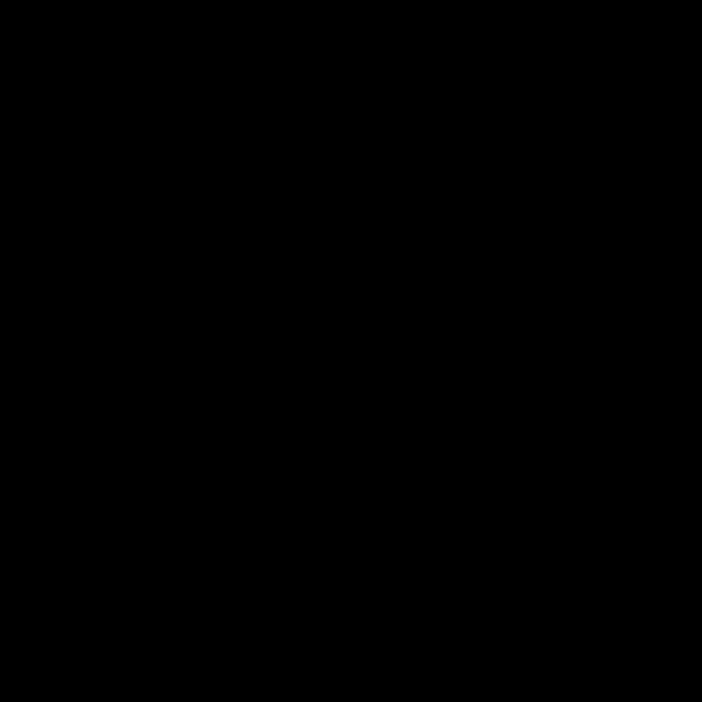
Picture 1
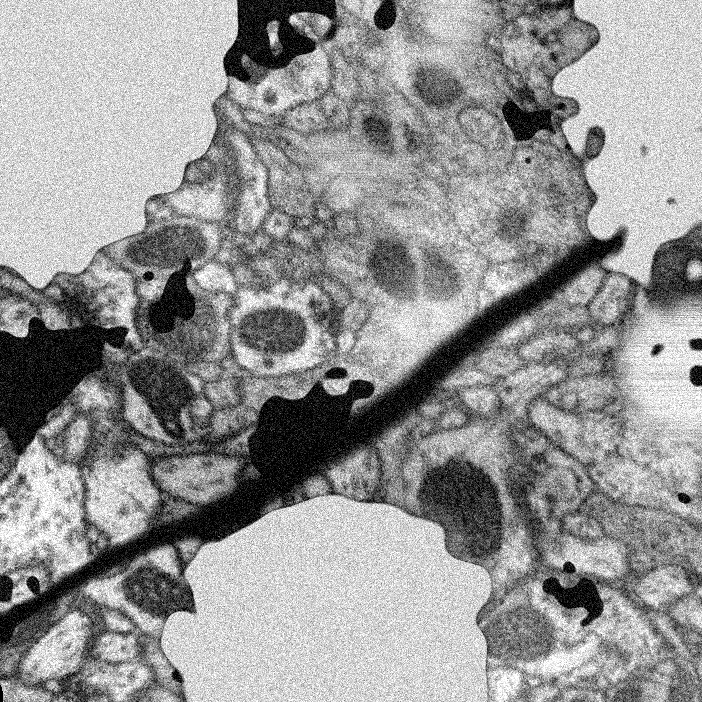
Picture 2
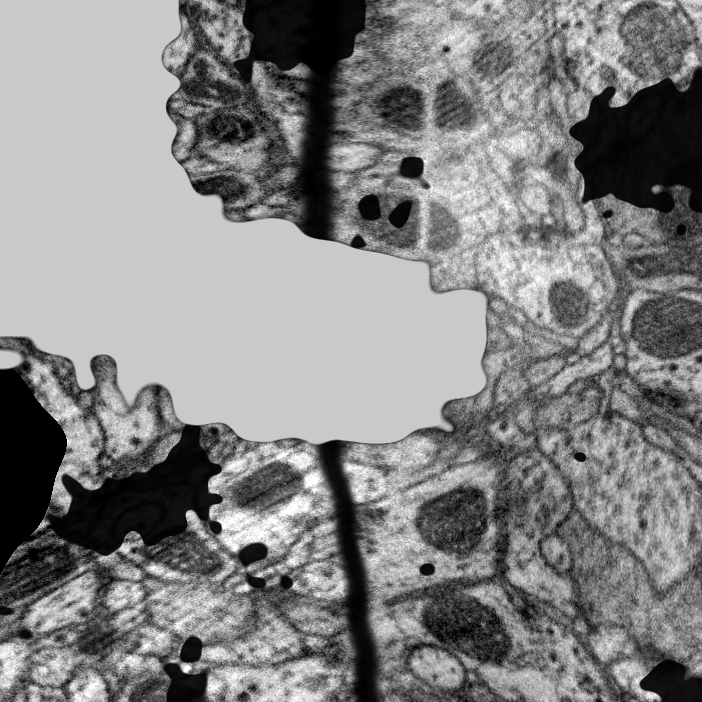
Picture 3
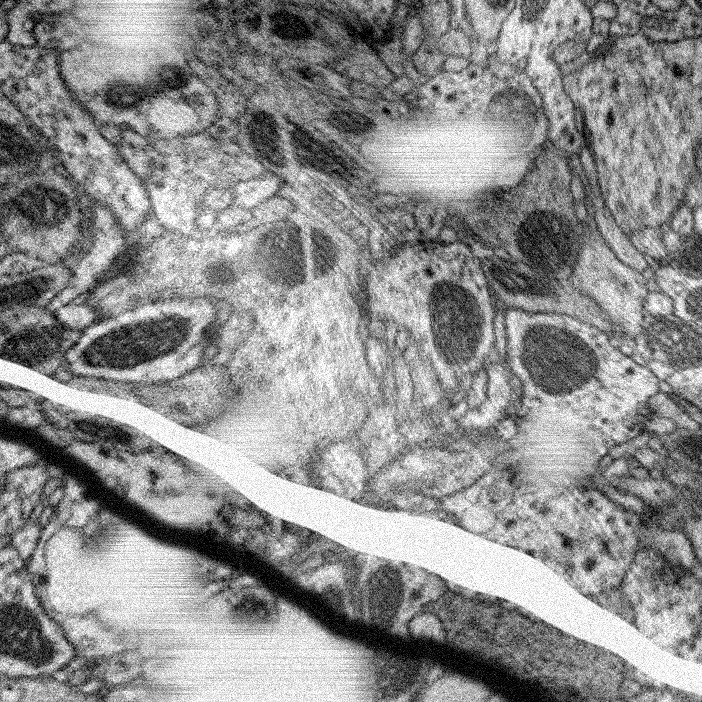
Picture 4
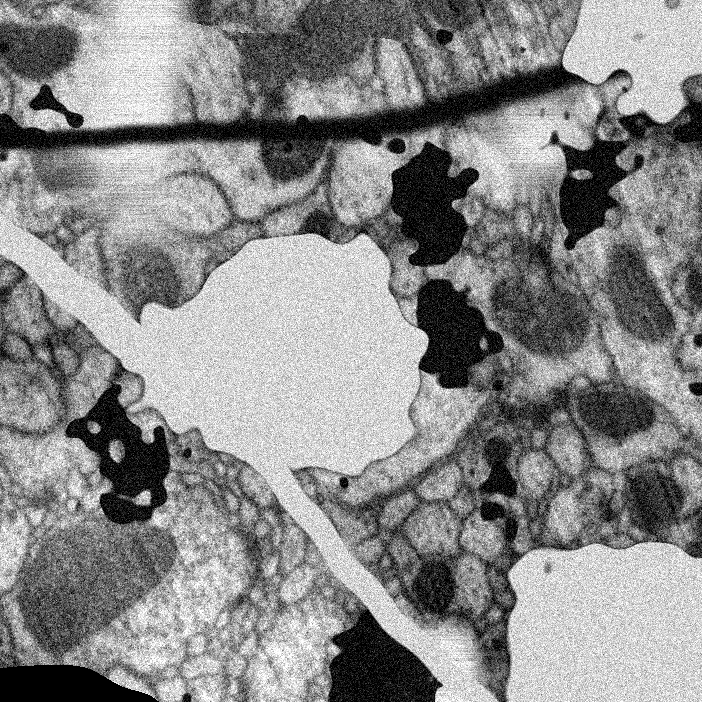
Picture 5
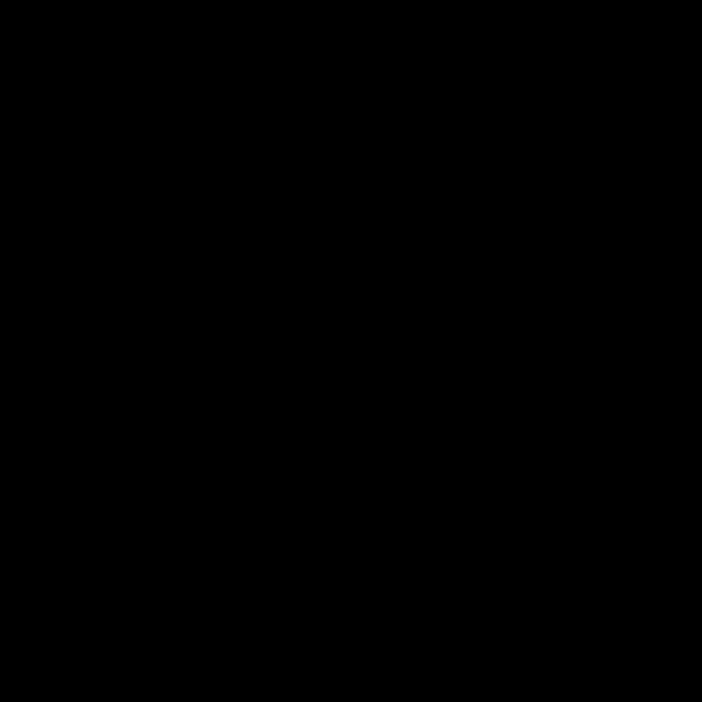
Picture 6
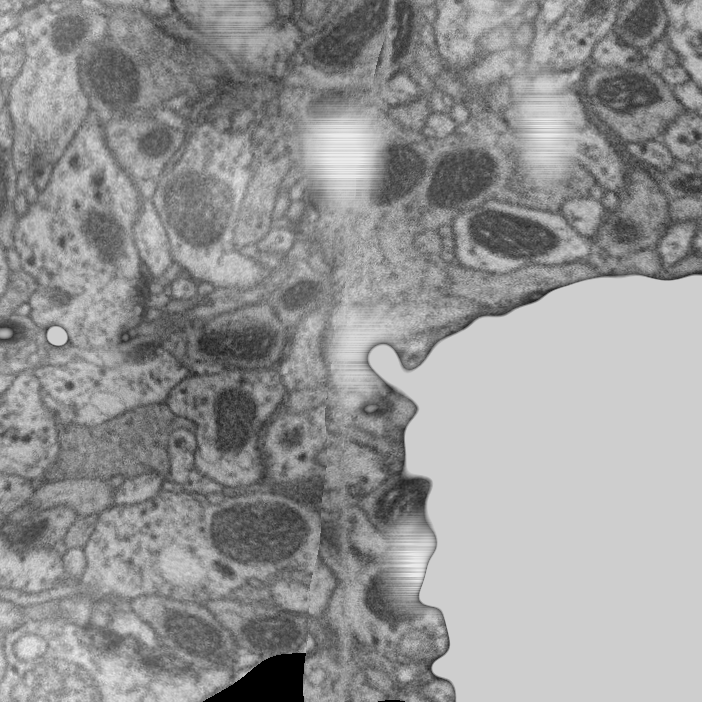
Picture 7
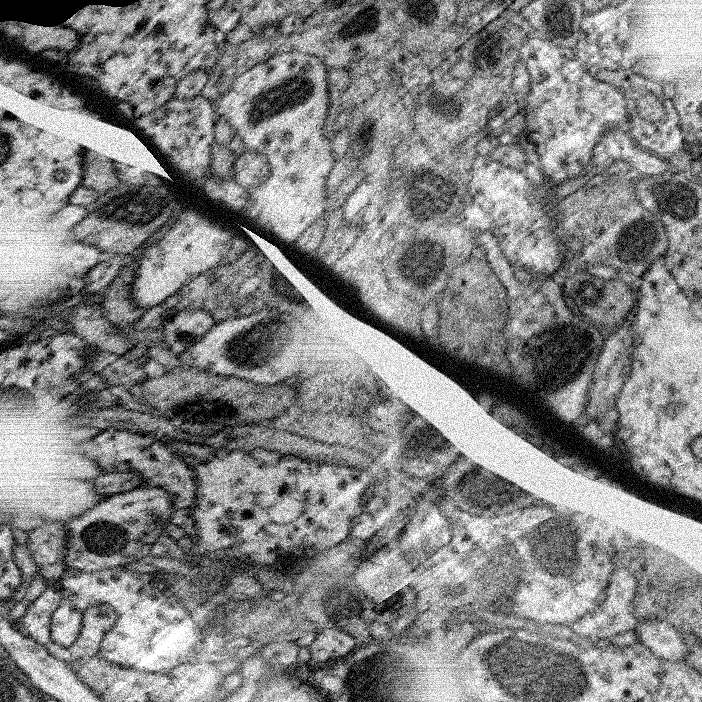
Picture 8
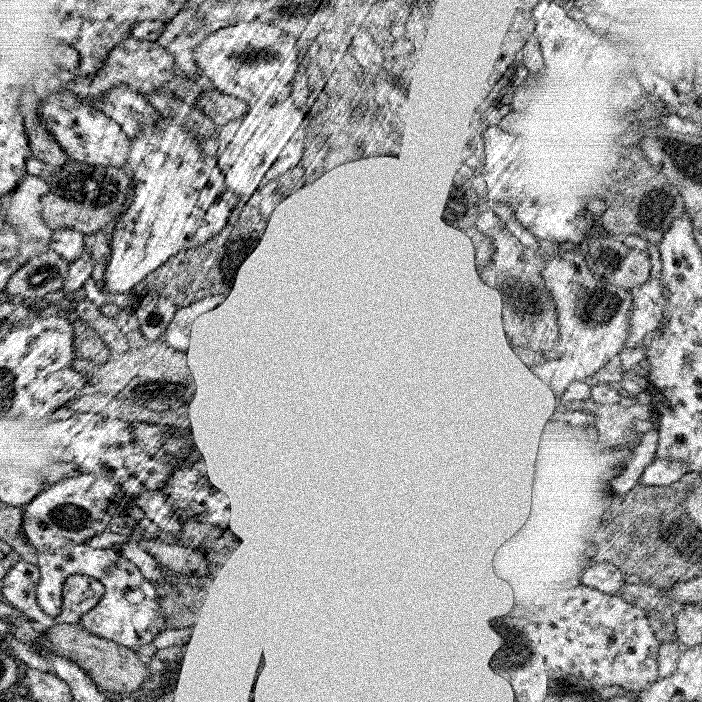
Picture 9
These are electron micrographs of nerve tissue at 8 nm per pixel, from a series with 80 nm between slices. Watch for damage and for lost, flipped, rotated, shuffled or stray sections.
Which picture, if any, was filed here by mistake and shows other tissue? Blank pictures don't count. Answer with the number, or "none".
5

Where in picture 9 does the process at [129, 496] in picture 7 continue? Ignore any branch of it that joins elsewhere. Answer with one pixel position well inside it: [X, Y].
[604, 576]

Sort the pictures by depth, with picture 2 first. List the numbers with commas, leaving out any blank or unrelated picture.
2, 3, 4, 7, 8, 9

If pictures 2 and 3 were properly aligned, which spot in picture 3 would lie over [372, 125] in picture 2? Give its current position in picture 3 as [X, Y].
[394, 109]

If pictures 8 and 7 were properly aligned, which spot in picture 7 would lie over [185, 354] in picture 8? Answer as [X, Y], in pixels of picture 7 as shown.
[587, 246]

